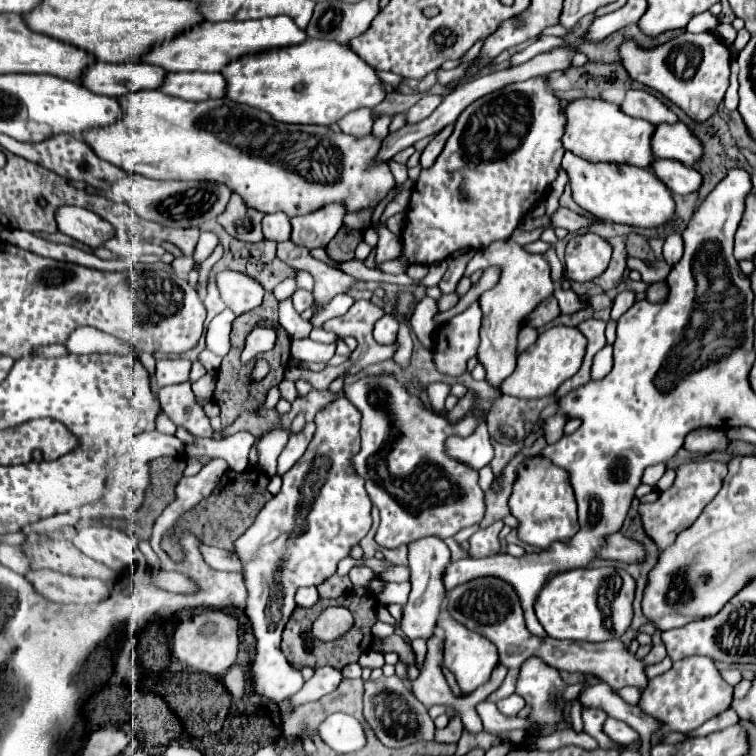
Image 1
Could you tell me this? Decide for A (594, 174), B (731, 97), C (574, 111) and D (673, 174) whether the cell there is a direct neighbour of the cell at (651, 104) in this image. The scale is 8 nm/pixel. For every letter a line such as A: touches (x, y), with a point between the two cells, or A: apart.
A: apart
B: apart
C: touches (635, 117)
D: apart

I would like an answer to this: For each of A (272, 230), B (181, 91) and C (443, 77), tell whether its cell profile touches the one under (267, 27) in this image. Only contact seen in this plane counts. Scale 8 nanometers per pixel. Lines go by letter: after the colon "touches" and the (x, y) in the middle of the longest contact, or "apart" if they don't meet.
A: apart
B: touches (194, 71)
C: apart

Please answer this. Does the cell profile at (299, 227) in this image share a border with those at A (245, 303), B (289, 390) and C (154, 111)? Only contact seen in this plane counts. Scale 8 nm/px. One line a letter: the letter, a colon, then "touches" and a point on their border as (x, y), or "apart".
A: apart
B: apart
C: touches (322, 207)

